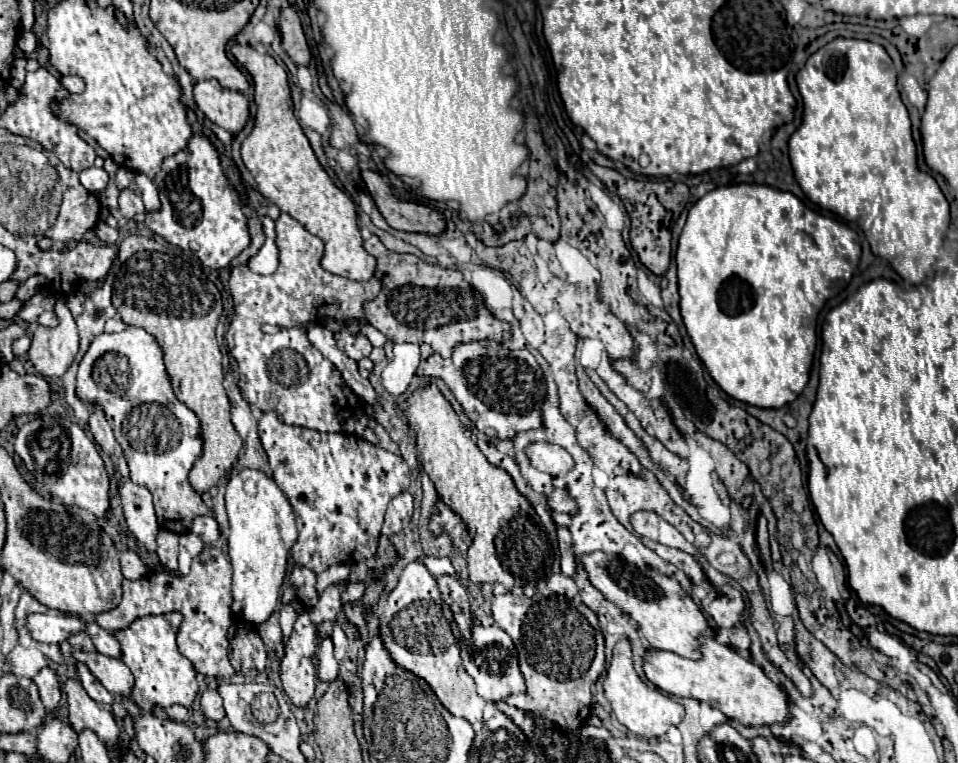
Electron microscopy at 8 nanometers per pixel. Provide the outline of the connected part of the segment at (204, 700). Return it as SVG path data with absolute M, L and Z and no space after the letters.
M206 689L200 697L200 705L202 705L202 711L206 715L206 719L212 719L212 721L220 721L224 717L224 707L222 707L222 697L216 689Z

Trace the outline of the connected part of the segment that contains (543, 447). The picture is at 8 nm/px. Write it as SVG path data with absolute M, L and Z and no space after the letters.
M546 441L528 443L526 445L526 457L530 459L532 467L536 467L538 471L550 473L554 477L564 475L574 465L570 455L562 447L558 447L554 443L546 443Z

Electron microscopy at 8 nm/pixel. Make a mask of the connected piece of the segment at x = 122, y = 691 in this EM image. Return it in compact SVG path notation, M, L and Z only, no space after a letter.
M76 651L74 659L88 665L92 675L110 693L116 693L118 697L126 697L126 699L130 697L130 691L134 687L134 675L120 659L112 659L102 653L84 653L84 651Z

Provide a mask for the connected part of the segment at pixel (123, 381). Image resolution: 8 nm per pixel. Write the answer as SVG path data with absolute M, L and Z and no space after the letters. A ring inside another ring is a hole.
M126 327L122 333L98 335L80 361L76 395L90 409L100 407L104 411L128 461L130 479L148 487L154 497L162 529L186 533L194 517L208 513L202 497L188 483L188 473L202 453L200 423L176 399L162 363L162 349L150 333L140 327Z

